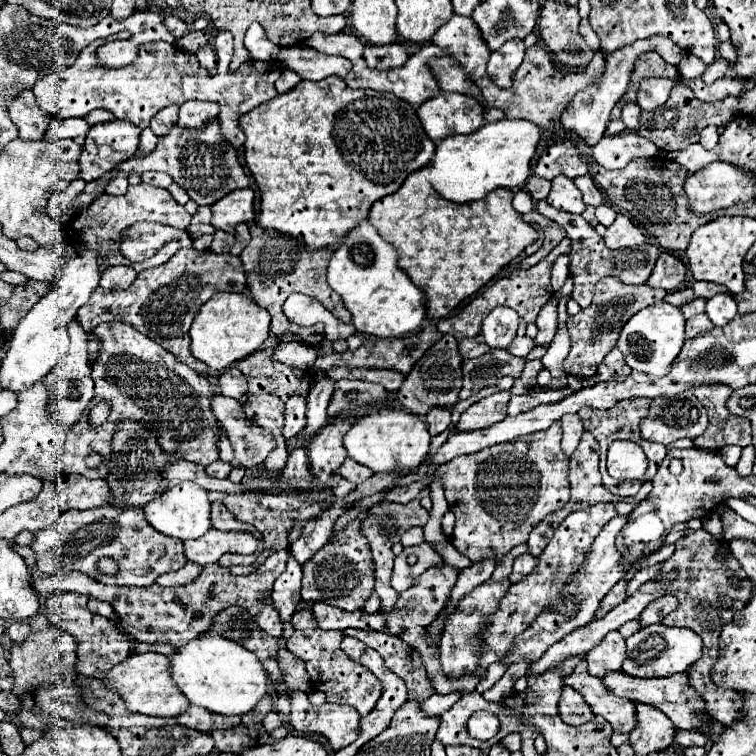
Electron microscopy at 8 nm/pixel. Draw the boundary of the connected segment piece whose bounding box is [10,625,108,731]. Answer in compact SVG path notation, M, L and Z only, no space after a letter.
M50 625L40 633L30 633L22 645L14 645L10 653L10 667L14 671L14 693L22 701L22 711L18 713L24 727L46 731L60 719L74 723L90 723L98 727L108 725L108 715L90 711L78 697L76 687L76 641L70 633Z

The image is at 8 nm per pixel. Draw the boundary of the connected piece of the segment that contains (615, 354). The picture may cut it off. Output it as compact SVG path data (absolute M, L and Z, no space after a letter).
M612 349L598 367L598 381L612 381L612 379L626 379L630 375L630 367L624 363L624 357L618 349Z

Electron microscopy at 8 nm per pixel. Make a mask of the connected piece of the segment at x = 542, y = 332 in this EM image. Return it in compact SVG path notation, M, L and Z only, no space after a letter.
M552 297L544 307L542 311L538 313L538 319L536 319L536 327L538 327L538 335L534 339L534 343L538 347L548 347L556 335L556 325L558 325L558 313L556 313L556 307L558 307L558 301Z

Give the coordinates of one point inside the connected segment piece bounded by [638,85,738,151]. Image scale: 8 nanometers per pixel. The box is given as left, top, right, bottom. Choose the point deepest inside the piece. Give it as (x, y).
(677, 124)

